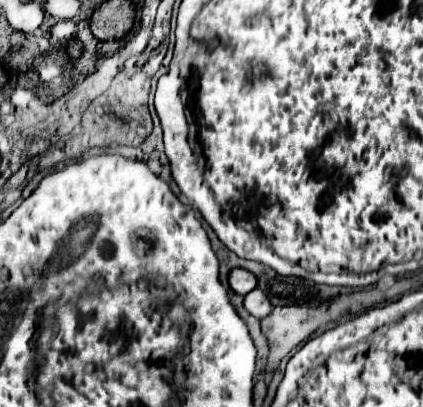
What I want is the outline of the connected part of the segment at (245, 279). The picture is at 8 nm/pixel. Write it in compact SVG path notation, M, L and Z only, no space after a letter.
M235 268L231 270L229 274L229 286L233 292L237 294L249 294L253 288L257 288L257 278L255 274L251 274L249 270L243 270L243 268Z

